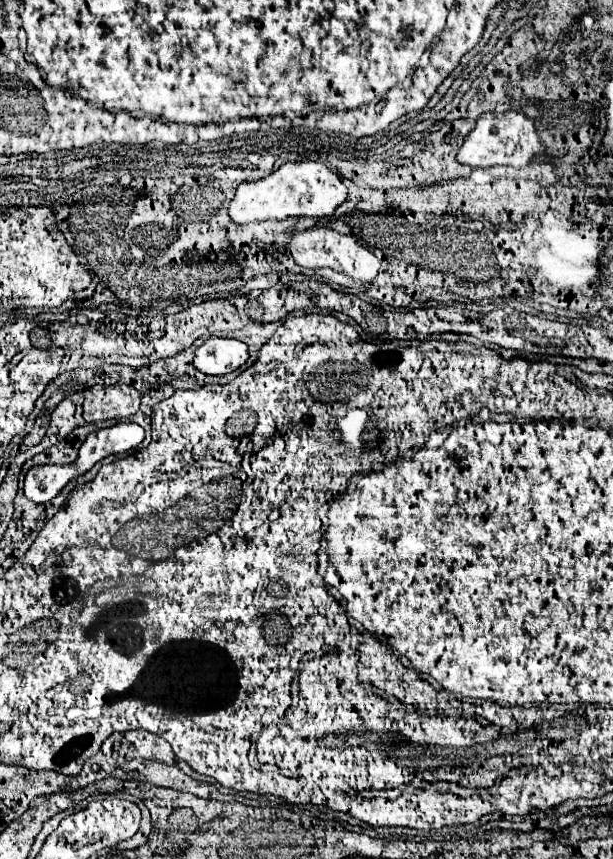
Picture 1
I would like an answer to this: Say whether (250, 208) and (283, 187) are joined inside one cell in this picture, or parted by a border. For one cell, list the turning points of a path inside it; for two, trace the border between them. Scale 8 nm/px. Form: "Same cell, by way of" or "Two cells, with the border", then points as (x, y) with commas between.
Same cell, by way of (266, 195)

